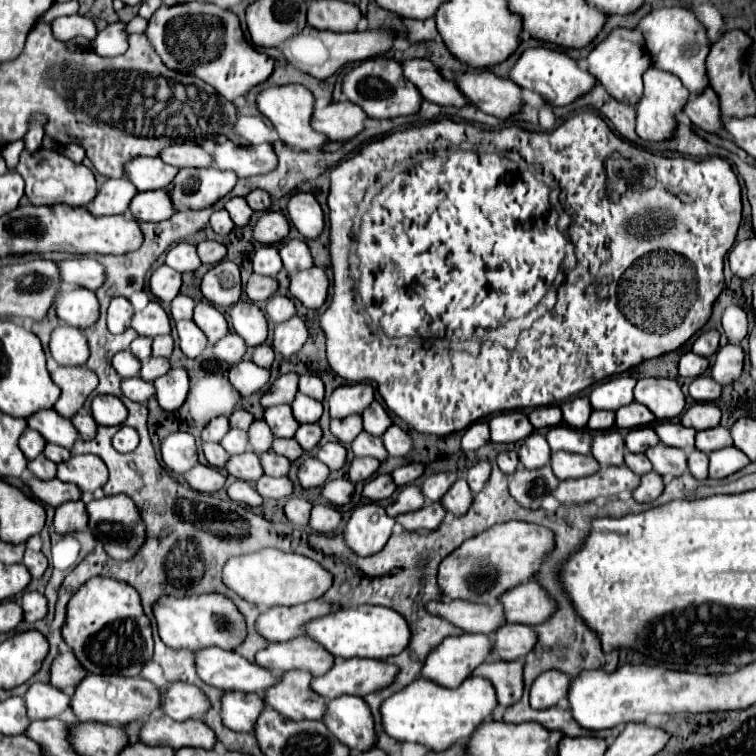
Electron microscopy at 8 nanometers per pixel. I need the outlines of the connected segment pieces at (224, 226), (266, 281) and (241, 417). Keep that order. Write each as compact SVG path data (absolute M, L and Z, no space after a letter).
M216 210L216 212L212 212L212 216L210 216L210 226L212 226L212 230L214 230L216 234L226 236L226 234L234 228L234 222L230 220L230 216L228 216L226 210Z
M252 274L248 284L246 284L246 296L252 302L260 302L260 300L268 300L278 288L276 278L268 278L268 276L260 276L260 274Z
M236 410L236 412L232 412L232 416L230 416L230 426L240 428L240 430L246 430L246 428L252 424L252 420L254 420L254 416L252 416L250 412L246 412L246 410Z

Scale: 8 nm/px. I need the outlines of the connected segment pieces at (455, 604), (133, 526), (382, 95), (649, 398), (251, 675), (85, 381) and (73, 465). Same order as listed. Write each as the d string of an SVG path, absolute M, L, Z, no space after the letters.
M452 600L452 602L428 602L424 608L430 614L440 616L450 624L454 624L456 628L470 634L476 634L476 632L490 634L504 620L500 604L488 606L488 604L474 604L466 600Z
M116 494L116 496L104 496L104 498L94 498L92 502L86 504L88 508L88 526L90 532L104 544L104 550L116 558L116 560L126 560L136 554L140 544L144 542L144 524L140 520L140 514L134 506L134 502L126 494Z
M376 56L368 58L356 68L352 68L344 80L342 80L342 94L352 102L358 104L368 118L396 118L396 116L408 116L418 112L422 96L420 92L412 86L402 76L402 66L396 60L390 60L386 56Z
M640 378L634 388L634 400L644 404L656 420L670 420L686 406L678 382L670 378Z
M200 648L194 652L196 672L200 680L220 690L242 690L242 692L262 692L278 682L270 670L264 670L234 650L222 648Z
M58 366L52 372L52 380L62 390L54 410L64 418L72 418L82 408L88 394L98 386L98 376L86 366Z
M82 454L70 456L66 462L60 462L56 478L62 482L76 484L84 494L92 494L108 480L108 470L100 456Z

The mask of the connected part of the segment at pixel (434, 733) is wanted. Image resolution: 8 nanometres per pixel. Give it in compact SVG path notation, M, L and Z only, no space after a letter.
M470 676L456 690L442 688L424 678L416 678L406 688L382 702L380 716L384 732L394 740L416 742L434 752L440 752L458 740L468 740L474 728L492 714L496 704L496 692L486 678Z

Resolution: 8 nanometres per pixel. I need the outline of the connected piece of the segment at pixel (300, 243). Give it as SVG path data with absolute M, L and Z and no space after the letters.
M290 238L280 244L280 256L284 262L284 268L294 274L298 270L306 270L312 266L312 256L304 240L300 238Z

